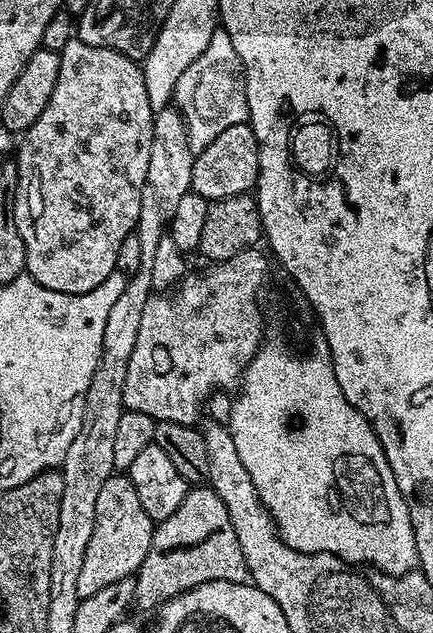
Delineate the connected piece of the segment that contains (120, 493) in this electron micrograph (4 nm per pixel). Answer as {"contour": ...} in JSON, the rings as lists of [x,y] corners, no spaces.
{"contour":[[[129,474],[110,475],[97,494],[92,541],[88,541],[84,566],[80,569],[80,578],[76,584],[78,598],[92,597],[92,593],[98,592],[99,589],[137,575],[144,557],[148,557],[148,545],[152,545],[155,526],[154,520],[148,517],[148,513],[144,513]]]}

